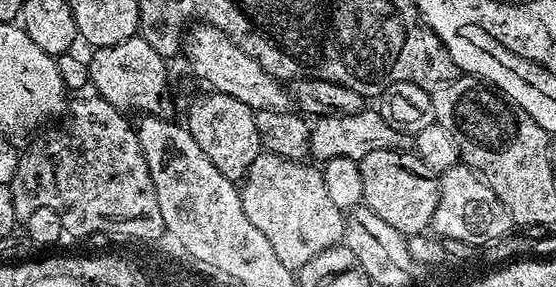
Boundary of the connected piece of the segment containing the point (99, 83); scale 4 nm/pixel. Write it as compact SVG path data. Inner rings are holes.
M139 34L114 46L97 48L88 60L88 79L91 87L106 102L129 113L164 116L172 108L168 93L168 68L165 57L158 54ZM129 108L129 109L128 109ZM132 111L132 112L131 112Z

